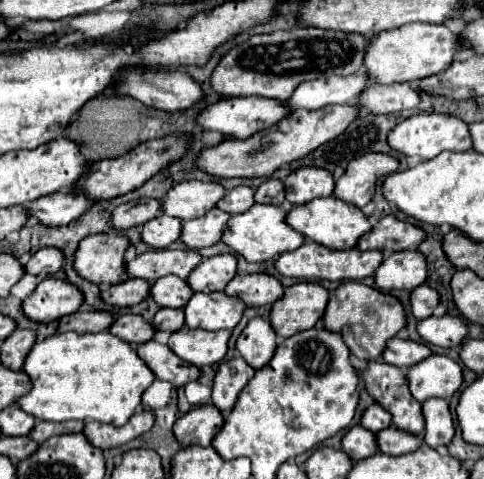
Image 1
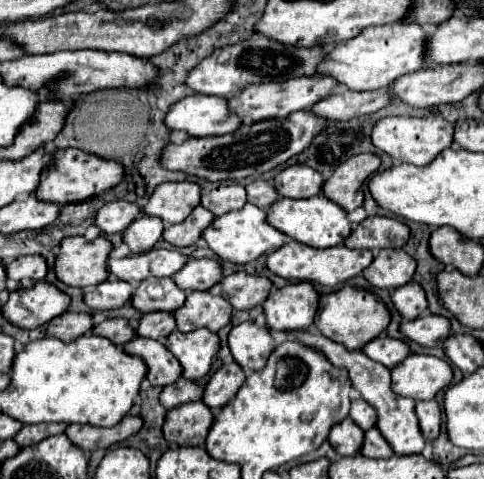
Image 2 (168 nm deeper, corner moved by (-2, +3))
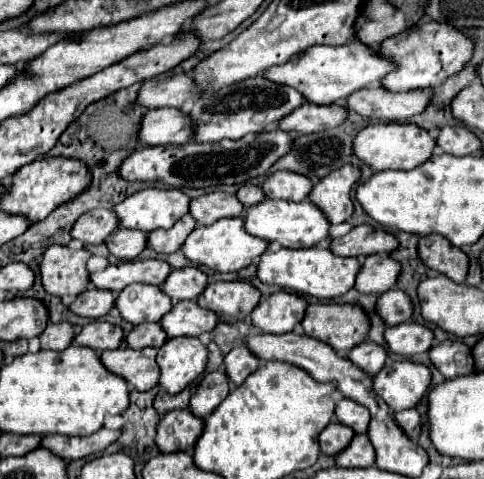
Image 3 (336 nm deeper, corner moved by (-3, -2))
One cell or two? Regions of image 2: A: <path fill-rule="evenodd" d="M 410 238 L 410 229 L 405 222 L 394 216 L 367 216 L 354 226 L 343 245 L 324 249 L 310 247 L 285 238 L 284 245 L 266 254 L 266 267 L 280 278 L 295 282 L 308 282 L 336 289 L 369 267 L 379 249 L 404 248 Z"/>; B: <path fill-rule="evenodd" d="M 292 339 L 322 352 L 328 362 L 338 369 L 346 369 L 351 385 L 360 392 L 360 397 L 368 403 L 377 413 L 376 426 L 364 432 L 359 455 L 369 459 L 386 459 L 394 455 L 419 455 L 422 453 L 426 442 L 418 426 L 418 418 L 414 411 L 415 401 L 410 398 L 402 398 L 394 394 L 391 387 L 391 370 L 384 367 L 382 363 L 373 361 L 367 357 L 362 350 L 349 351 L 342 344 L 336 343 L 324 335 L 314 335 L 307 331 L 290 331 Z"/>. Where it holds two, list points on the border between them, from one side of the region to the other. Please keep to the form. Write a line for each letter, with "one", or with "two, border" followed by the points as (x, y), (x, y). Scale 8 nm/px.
A: two, border (342, 245), (350, 248), (368, 249), (374, 252)
B: two, border (376, 426), (376, 429), (395, 454)

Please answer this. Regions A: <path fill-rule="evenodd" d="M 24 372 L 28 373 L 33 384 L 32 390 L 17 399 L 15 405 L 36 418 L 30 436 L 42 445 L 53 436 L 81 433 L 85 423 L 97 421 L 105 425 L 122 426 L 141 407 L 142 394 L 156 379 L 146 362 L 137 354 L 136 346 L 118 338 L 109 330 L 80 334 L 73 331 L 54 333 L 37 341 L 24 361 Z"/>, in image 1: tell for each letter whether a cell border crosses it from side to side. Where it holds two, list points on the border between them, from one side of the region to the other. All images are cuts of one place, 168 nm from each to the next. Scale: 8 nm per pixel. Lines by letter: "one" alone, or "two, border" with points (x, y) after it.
A: two, border (37, 421), (83, 420), (85, 422)

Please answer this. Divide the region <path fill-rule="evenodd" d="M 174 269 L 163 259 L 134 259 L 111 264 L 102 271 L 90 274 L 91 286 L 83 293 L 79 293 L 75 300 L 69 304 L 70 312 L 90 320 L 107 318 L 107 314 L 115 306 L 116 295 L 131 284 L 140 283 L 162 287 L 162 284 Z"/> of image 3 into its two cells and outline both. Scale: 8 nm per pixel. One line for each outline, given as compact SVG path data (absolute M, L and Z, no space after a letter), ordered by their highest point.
M134 259L131 261L120 261L117 264L111 264L102 271L90 274L91 286L102 290L110 290L111 293L118 293L131 284L140 283L144 285L154 285L162 287L162 284L174 269L163 259Z
M89 286L83 293L79 293L69 304L70 312L90 320L107 318L107 314L115 306L116 293Z

